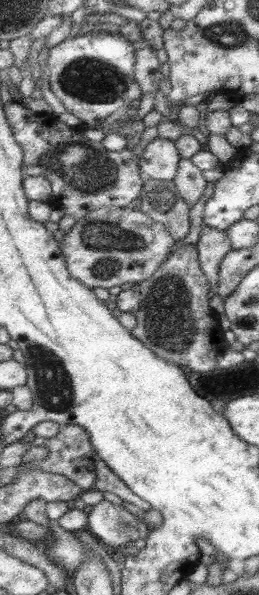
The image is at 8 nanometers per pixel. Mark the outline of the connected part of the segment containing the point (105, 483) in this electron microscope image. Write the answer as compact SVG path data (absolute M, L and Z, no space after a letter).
M93 461L92 469L95 472L95 481L92 483L93 490L114 493L116 497L136 505L144 512L151 509L149 503L143 501L138 495L131 493L131 490L105 465L105 462Z

